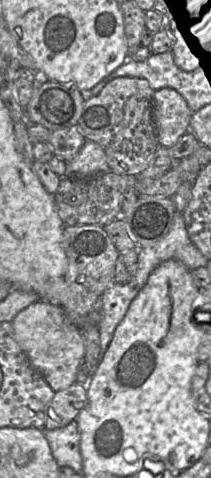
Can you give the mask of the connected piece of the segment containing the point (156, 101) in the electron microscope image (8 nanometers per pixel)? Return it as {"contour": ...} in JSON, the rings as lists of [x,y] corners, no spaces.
{"contour":[[[164,87],[153,93],[153,117],[158,143],[170,148],[190,131],[192,111],[175,89]]]}

